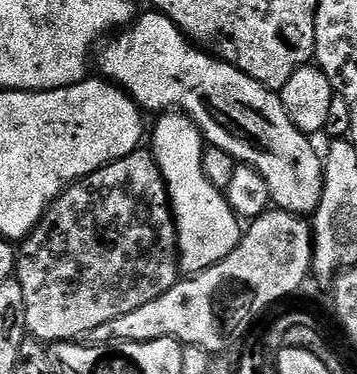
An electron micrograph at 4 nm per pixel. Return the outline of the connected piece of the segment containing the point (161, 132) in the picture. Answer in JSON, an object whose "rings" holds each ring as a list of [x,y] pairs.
{"rings":[[[163,113],[156,119],[159,120],[155,123],[155,136],[152,137],[149,147],[163,174],[167,196],[171,199],[171,215],[175,218],[175,231],[179,242],[179,270],[184,276],[196,275],[217,265],[217,261],[229,257],[229,253],[237,249],[239,240],[243,237],[244,228],[241,226],[239,216],[229,205],[226,194],[217,190],[213,181],[205,177],[203,168],[205,140],[198,125],[182,113]]]}

